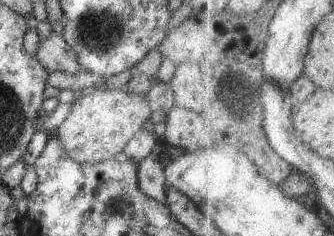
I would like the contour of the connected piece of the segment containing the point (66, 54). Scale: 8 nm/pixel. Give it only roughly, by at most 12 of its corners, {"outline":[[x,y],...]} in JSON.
{"outline":[[58,32],[39,41],[35,58],[50,74],[83,71]]}

